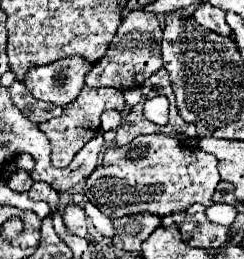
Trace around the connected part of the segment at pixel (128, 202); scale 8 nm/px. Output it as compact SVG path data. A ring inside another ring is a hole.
M141 135L127 145L109 145L101 165L85 179L85 197L111 219L129 213L181 213L193 203L209 203L217 183L217 159L201 149L189 149L169 135Z

